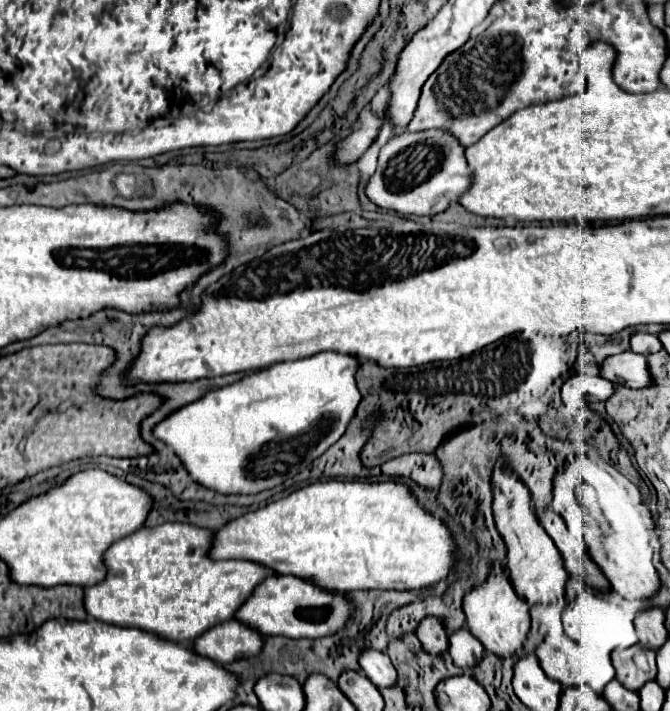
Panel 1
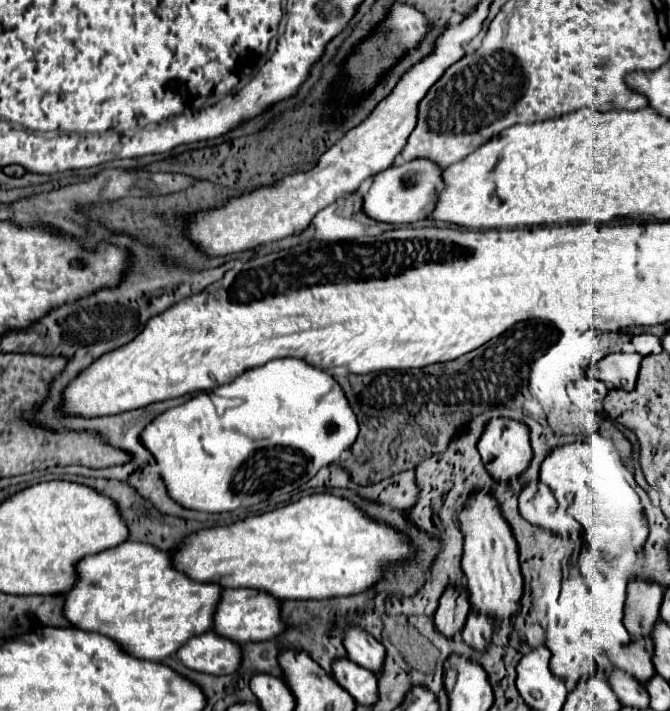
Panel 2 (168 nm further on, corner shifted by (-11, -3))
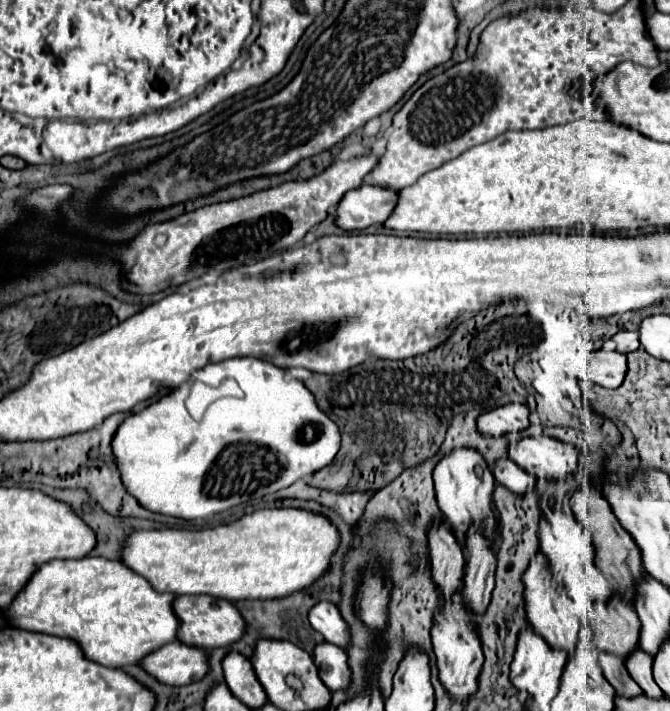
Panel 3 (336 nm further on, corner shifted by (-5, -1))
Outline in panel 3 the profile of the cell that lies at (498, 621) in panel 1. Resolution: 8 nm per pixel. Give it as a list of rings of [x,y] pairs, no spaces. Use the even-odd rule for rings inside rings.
[[[453,448],[449,456],[443,456],[433,468],[433,482],[441,514],[453,526],[453,532],[459,542],[465,542],[465,530],[471,524],[481,524],[485,534],[489,534],[491,538],[493,532],[499,532],[497,520],[493,516],[493,498],[491,498],[495,480],[487,462],[475,448]]]

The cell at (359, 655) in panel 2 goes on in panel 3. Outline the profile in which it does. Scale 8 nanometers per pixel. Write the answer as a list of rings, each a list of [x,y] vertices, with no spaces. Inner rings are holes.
[[[319,602],[309,610],[309,622],[311,626],[323,634],[325,642],[337,644],[341,648],[347,646],[349,642],[349,632],[347,632],[347,624],[341,618],[339,610],[335,604],[331,602]]]

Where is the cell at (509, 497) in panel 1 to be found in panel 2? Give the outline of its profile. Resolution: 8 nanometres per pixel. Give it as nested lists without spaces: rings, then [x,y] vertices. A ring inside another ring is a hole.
[[[507,418],[491,420],[477,448],[487,472],[497,482],[505,483],[519,477],[533,456],[527,426]]]

